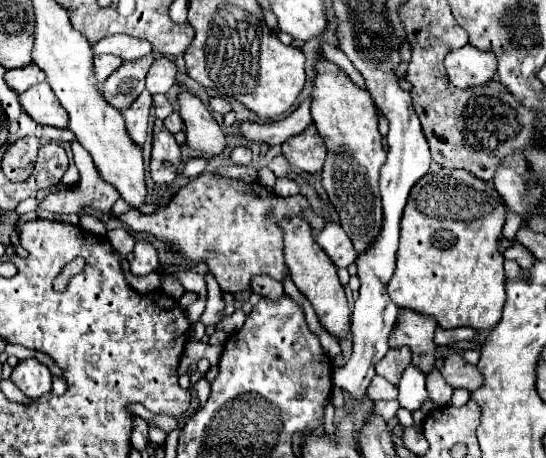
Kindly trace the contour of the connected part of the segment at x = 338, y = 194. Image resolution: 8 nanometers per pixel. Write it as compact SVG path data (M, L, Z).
M322 54L314 62L314 72L310 112L328 150L322 168L322 186L328 192L328 198L340 216L340 224L348 232L356 252L364 252L378 236L382 224L378 172L386 160L386 152L382 148L382 136L376 124L378 114L370 94L354 84L340 66Z

